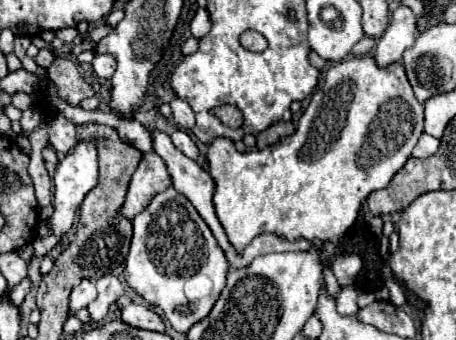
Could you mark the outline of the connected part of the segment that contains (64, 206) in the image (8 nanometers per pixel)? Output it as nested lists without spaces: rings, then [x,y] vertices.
[[[90,139],[90,141],[80,141],[76,143],[76,147],[58,163],[56,173],[52,177],[54,181],[54,215],[50,219],[50,229],[52,235],[42,239],[42,241],[34,241],[32,249],[34,249],[34,257],[44,257],[60,239],[62,235],[70,229],[74,215],[80,207],[80,203],[84,201],[84,197],[88,195],[88,191],[92,191],[98,185],[98,143],[100,139]]]

